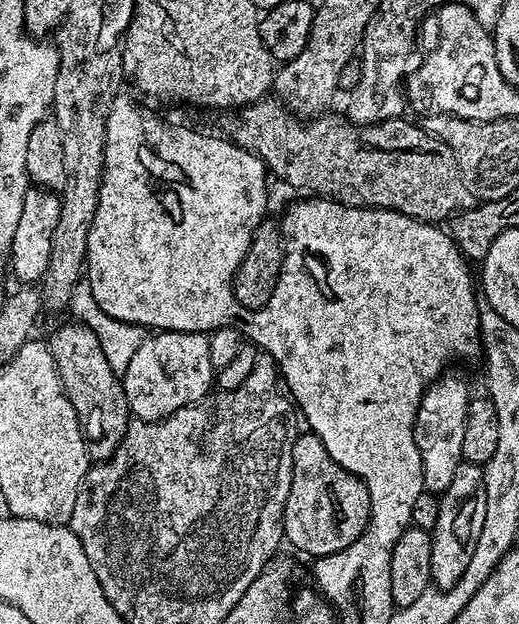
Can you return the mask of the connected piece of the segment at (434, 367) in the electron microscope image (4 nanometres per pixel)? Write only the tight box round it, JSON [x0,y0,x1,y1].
[85,93,481,523]

